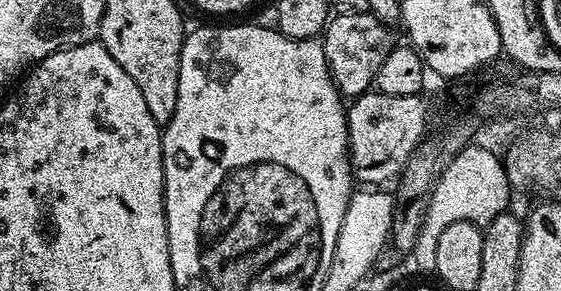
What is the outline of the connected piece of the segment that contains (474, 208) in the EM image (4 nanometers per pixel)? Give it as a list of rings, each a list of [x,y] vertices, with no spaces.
[[[467,145],[456,153],[448,169],[444,170],[428,196],[423,227],[416,237],[412,260],[422,271],[436,272],[436,241],[452,221],[468,221],[485,225],[503,214],[510,203],[512,190],[503,167],[503,160],[488,149]]]

